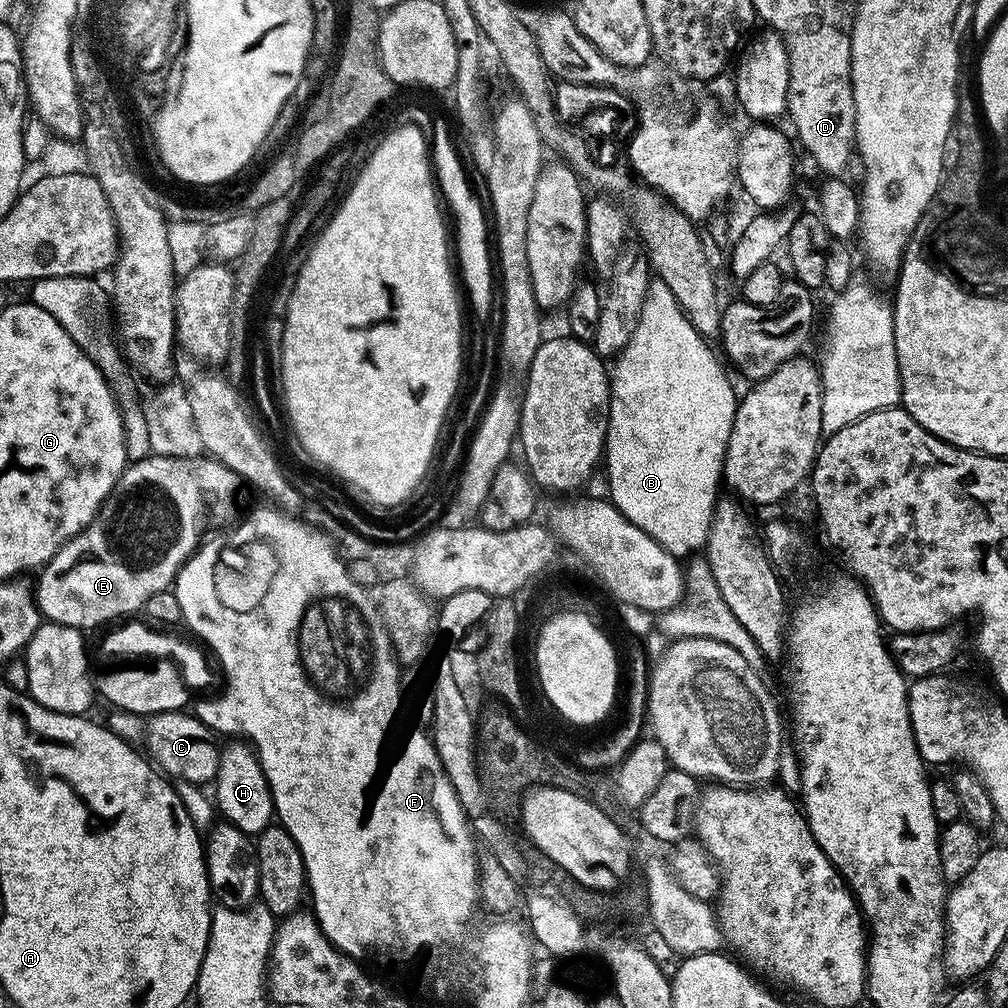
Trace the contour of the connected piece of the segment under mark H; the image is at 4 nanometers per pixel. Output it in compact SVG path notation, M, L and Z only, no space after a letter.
M232 742L220 753L220 769L214 781L214 803L227 823L251 838L259 838L277 819L272 787L260 765L255 748L244 742Z

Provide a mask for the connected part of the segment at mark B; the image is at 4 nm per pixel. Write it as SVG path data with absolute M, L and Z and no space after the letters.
M652 314L645 315L632 342L610 372L612 409L606 445L608 484L612 487L610 500L627 520L650 534L650 538L659 542L669 554L688 558L708 547L708 535L712 533L712 519L724 479L724 459L736 421L738 392L736 396L720 365L721 357L718 352L716 357L712 349L715 347L703 340L686 319L656 324Z

